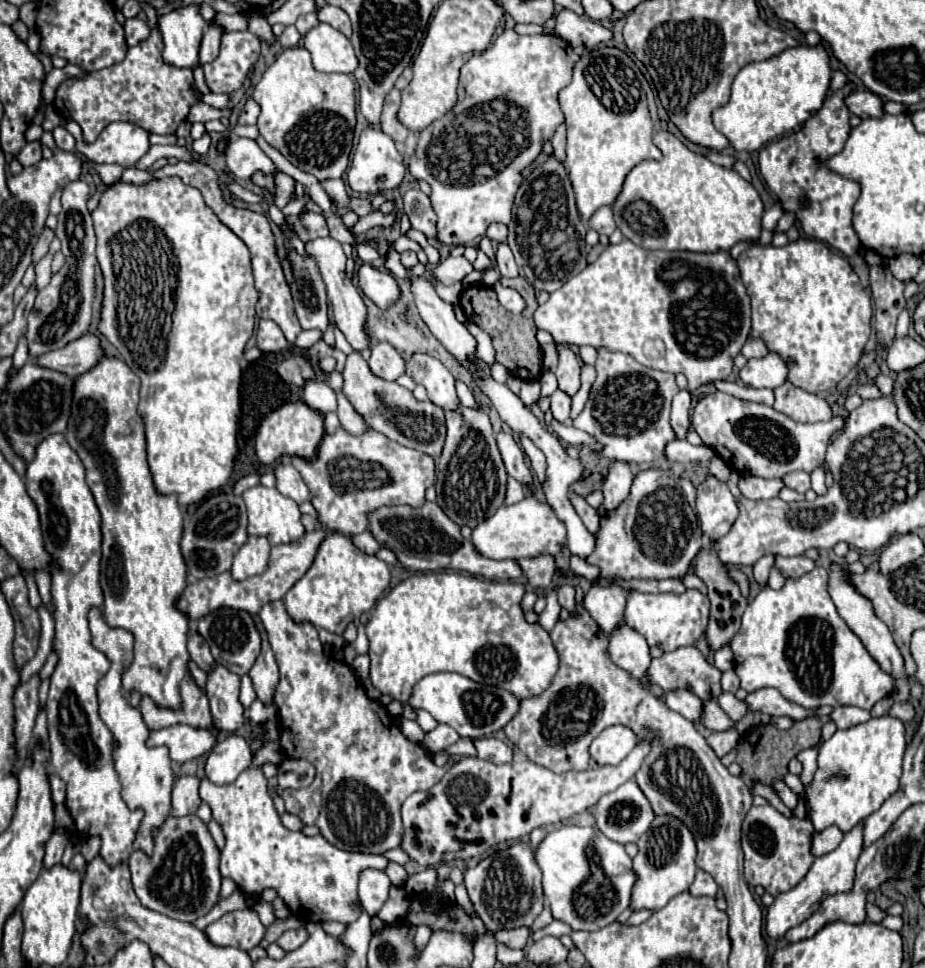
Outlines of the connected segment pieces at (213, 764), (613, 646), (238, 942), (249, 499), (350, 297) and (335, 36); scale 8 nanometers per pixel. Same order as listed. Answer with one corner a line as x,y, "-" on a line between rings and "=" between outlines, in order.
228,735
220,739
208,755
206,777
216,785
232,783
240,771
248,769
252,763
252,749
244,737
=
622,623
608,637
610,637
610,647
608,647
610,659
618,667
626,669
634,679
642,681
644,685
650,685
650,681
646,679
646,671
650,667
652,657
646,639
638,631
630,629
626,623
=
254,909
232,911
206,927
206,937
216,947
242,947
250,951
264,937
266,927
260,923
258,913
=
256,485
244,491
242,497
248,507
248,533
250,535
264,535
268,537
270,545
282,545
282,543
296,543
306,533
300,521
302,513
298,509
298,503
294,503
294,499
286,499
276,487
268,489
264,485
=
318,237
310,243
306,243
306,251
310,257
316,259
318,267
320,267
320,273
322,273
322,279
326,283
326,289
328,289
328,299
334,307
334,319
338,323
338,329
346,335
348,343
356,349
356,351
362,351
368,347
368,335
364,331
364,323
366,323
366,305
358,293
358,289
352,285
352,281
348,279
346,275
346,253
342,249
342,245
332,239
332,237
=
320,23
304,35
304,47
312,55
314,69
320,73
354,73
358,59
348,37
334,27

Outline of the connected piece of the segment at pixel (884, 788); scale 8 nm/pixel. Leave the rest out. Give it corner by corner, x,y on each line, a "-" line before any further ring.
890,715
870,719
844,731
838,729
830,739
824,739
818,747
818,769
812,781
804,785
804,803
814,829
822,831
836,825
842,833
848,833
868,815
878,811
878,807
898,789
904,749
904,725

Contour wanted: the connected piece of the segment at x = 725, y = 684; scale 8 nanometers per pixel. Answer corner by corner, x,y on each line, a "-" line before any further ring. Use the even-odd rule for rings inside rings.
726,671
726,673
722,675
722,689
724,689
724,691
730,691
730,693
736,693
738,687
740,687
738,675
736,675
734,671

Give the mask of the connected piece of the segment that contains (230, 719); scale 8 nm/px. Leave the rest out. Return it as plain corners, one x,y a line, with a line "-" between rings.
218,661
206,679
206,695
210,701
214,723
220,731
236,731
244,723
244,707
238,701
240,677
226,671

